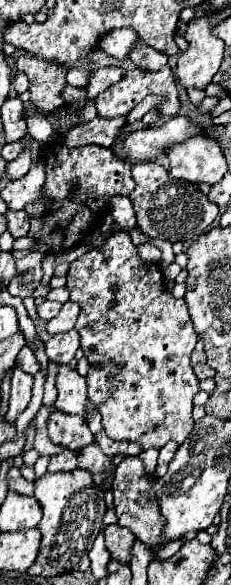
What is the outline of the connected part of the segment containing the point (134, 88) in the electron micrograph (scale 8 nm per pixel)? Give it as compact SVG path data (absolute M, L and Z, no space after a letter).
M165 64L163 68L155 70L155 72L147 72L147 70L141 70L141 68L135 68L135 70L125 70L125 76L121 82L113 84L111 88L107 88L103 94L97 96L95 104L97 104L97 114L99 116L123 116L123 114L129 114L145 96L149 94L161 94L167 98L167 102L163 102L161 106L157 106L161 110L161 122L173 118L173 114L179 110L179 100L177 100L177 86L175 86L175 78L173 78L173 72L171 68Z

